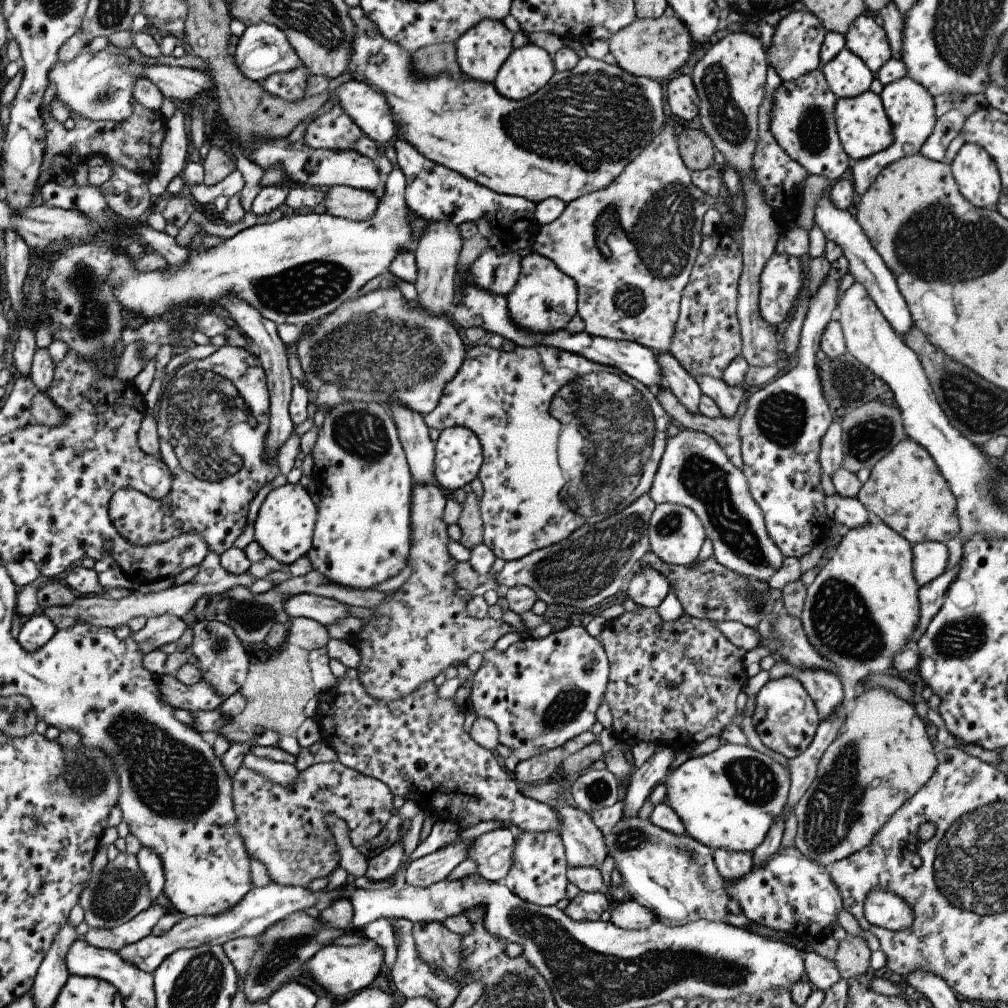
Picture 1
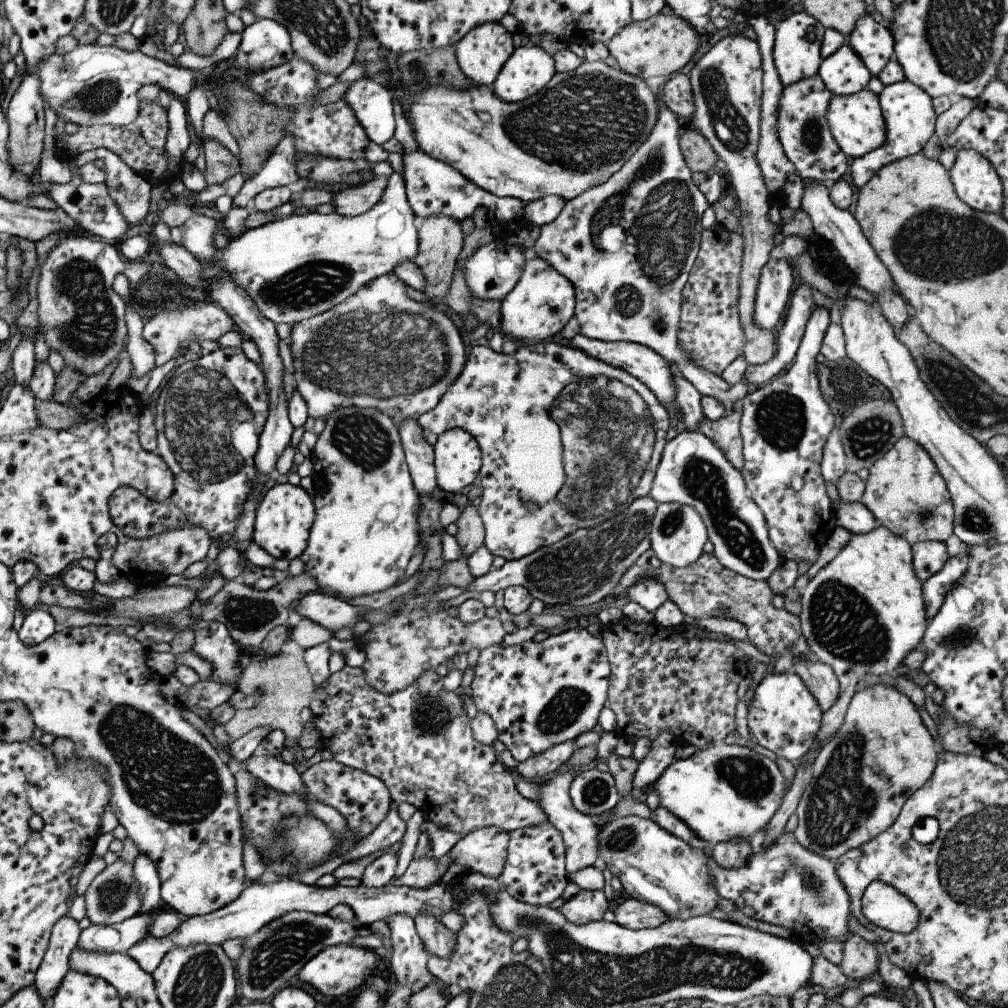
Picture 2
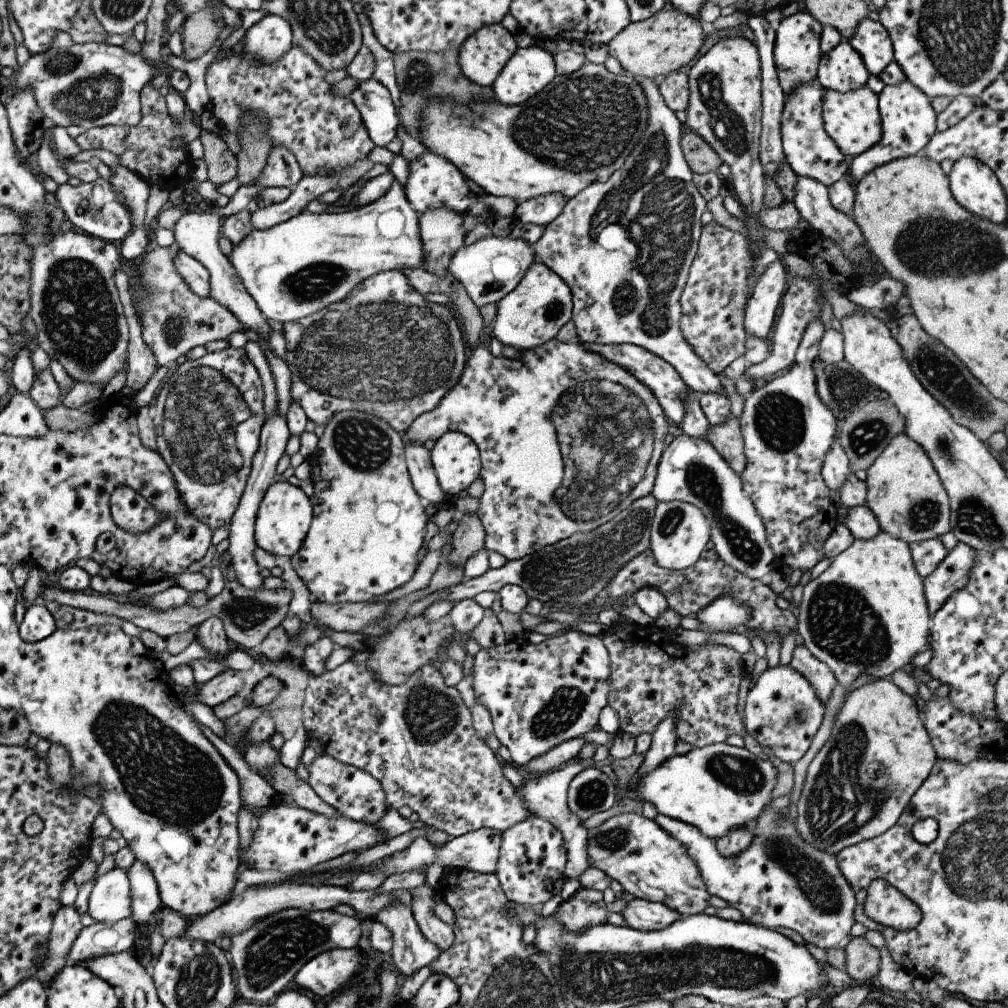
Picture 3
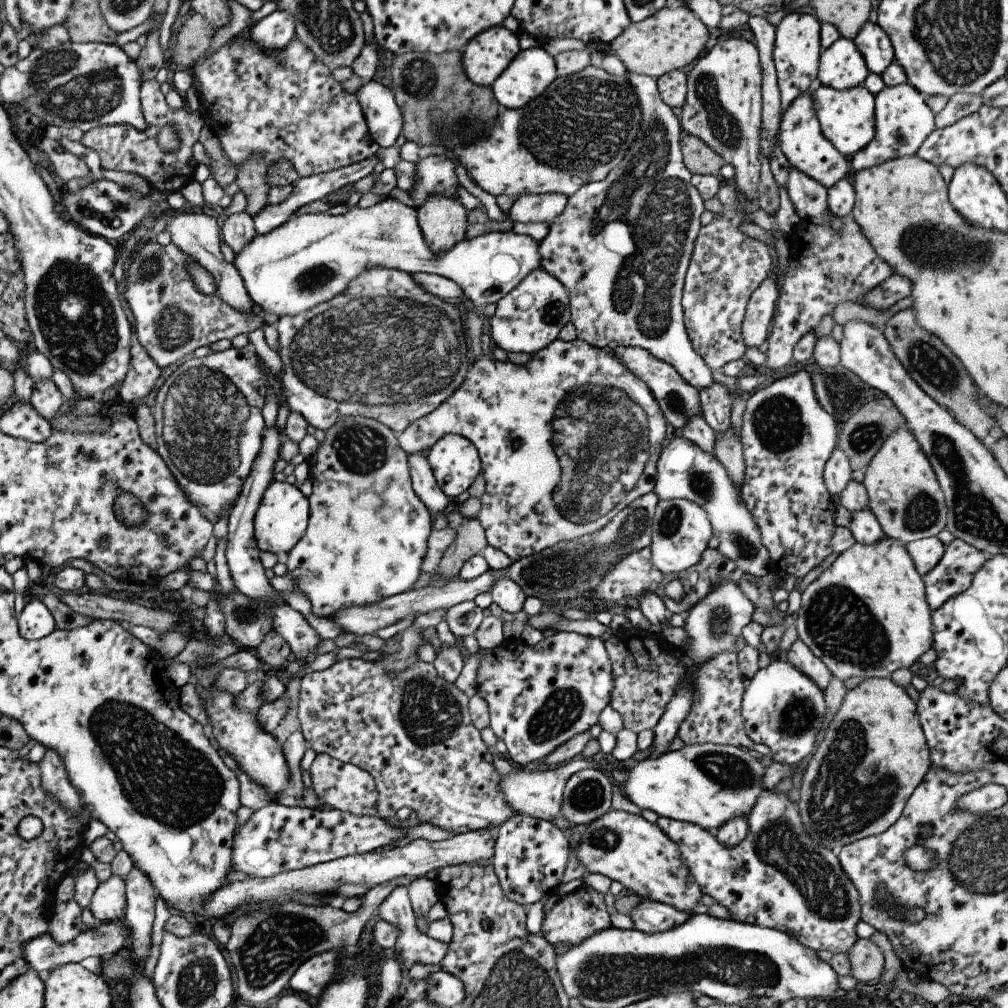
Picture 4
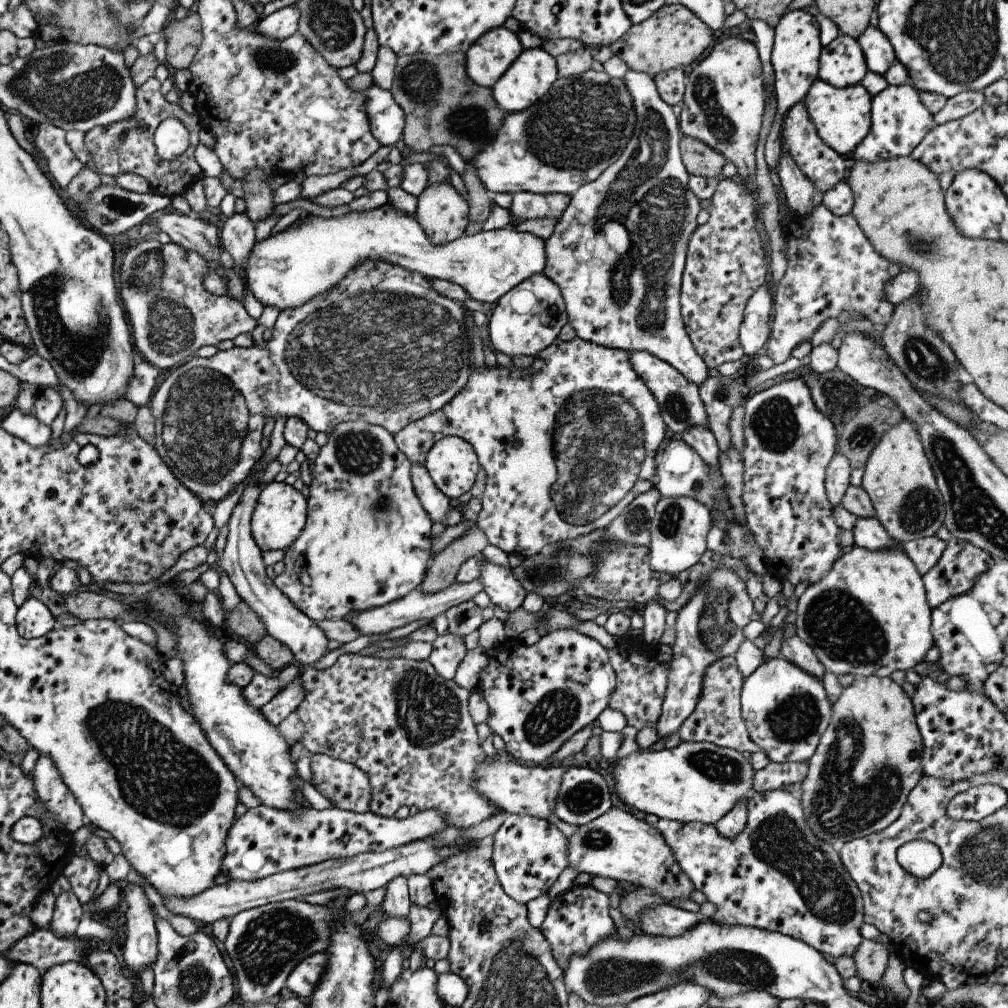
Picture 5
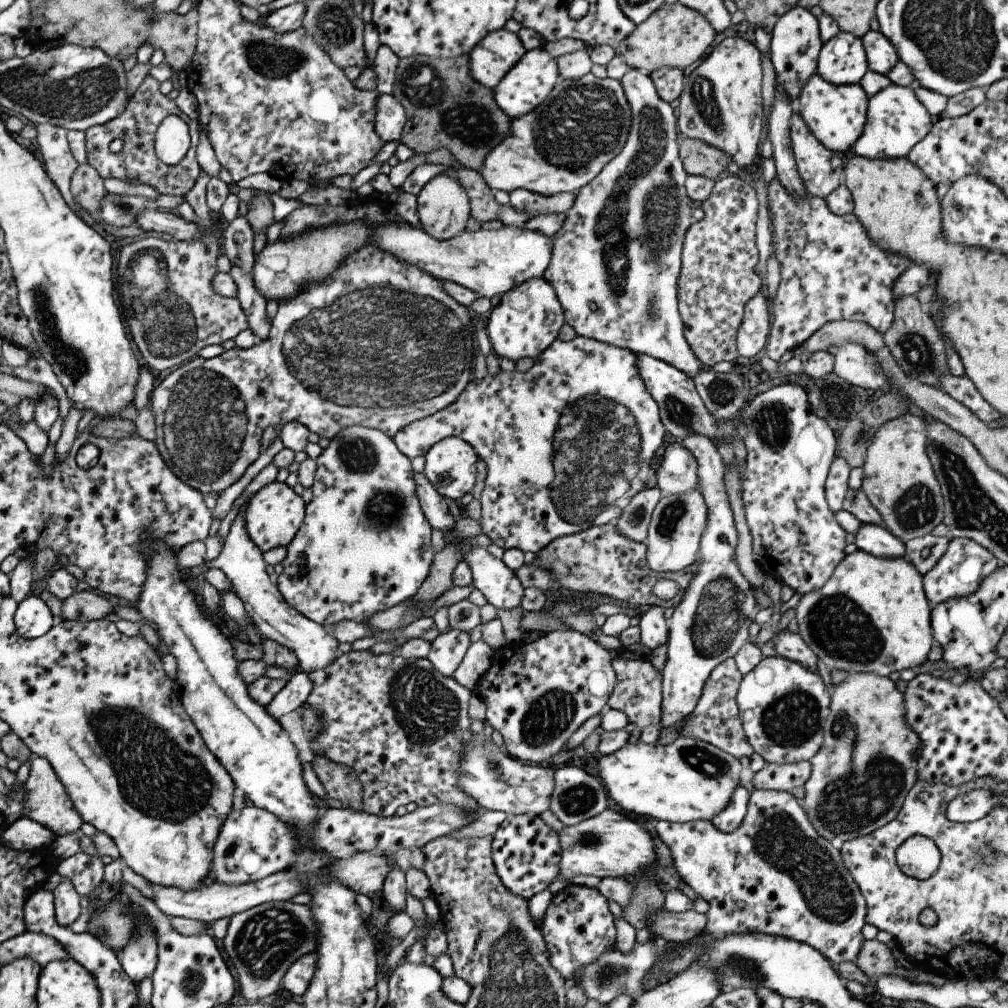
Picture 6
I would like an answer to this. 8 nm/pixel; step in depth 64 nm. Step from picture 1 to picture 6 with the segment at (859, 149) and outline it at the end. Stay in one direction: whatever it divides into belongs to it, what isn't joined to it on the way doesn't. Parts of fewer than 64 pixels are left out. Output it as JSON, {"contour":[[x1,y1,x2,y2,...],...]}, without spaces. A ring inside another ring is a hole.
{"contour":[[814,74,800,90,795,105,800,118,806,122,808,130,816,136,816,140,829,150,846,157,866,126,868,100,866,92,858,83,835,86,826,82,820,74]]}

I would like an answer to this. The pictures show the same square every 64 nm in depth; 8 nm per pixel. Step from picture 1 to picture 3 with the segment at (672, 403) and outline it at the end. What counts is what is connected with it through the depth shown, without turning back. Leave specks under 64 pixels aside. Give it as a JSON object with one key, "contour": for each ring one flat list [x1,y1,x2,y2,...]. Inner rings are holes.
{"contour":[[732,415,722,424,710,425,707,430,707,439,740,475,745,467,745,454,739,418]]}

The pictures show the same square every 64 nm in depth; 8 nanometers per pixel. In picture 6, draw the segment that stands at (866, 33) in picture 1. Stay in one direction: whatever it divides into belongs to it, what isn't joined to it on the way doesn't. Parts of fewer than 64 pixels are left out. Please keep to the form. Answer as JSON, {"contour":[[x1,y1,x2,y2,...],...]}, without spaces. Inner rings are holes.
{"contour":[[870,30,863,38,868,60,868,69,882,75,888,74,898,62,898,50,894,44,880,32]]}

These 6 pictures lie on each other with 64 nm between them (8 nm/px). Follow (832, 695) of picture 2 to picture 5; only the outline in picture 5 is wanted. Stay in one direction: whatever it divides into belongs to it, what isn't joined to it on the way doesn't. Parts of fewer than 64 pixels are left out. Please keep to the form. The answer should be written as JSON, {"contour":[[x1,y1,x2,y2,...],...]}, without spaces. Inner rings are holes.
{"contour":[[795,636,782,640,780,656,822,682,825,666,818,660,810,645,800,640,800,637]]}

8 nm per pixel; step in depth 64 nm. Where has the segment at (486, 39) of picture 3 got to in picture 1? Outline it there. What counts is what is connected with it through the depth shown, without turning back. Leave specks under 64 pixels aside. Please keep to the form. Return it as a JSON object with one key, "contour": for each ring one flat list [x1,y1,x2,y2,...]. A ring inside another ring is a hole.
{"contour":[[484,19,469,28,454,42,457,50,457,61,462,75,466,78,492,83,502,63,514,50,512,47,512,36,514,36,514,33,504,25,503,21]]}

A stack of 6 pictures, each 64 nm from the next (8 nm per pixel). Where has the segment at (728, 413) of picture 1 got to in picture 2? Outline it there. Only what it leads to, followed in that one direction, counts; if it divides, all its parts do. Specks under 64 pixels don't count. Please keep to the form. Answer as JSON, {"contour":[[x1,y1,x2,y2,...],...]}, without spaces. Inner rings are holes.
{"contour":[[659,99,659,117,657,118,656,124,654,125,654,130,648,135,646,142,639,146,639,149,630,157,630,160,626,161,626,164,614,173,606,183,598,185,597,187,592,187,582,194,579,194,576,198,566,201,562,212,551,222,546,224,546,226,541,227,540,234,531,248,530,253,538,255,543,258,555,268,562,276,565,276,574,285,575,290,575,316,580,323,580,333,585,334,591,339,598,339,603,341,626,341,638,343,641,345,646,345,663,356,668,362,674,363,680,374,689,380,699,391,701,395,706,395,718,400,722,405,728,407,728,413,733,409,733,404,736,400,743,399,747,393,750,391,750,386,745,385,740,381,736,385,728,384,721,376,712,374,708,372,705,368,699,367,694,364,687,353,679,345,679,324,681,315,681,297,682,289,686,286,688,282,694,261,696,260,699,246,701,243,701,232,703,231,703,226,701,223,701,218,704,212,710,206,712,206,708,199,700,192,700,189,692,184,691,176,692,171,688,168,685,158,683,157,682,151,679,147,679,136,677,116,667,107,664,108,664,102]]}

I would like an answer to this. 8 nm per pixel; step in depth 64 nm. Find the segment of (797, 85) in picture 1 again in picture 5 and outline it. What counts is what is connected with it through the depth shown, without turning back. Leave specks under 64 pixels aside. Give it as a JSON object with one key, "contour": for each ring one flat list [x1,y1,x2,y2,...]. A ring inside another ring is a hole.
{"contour":[[798,101,785,114,781,126,781,138,783,139,783,148,787,151,787,154,794,159,800,170,819,191,823,193,829,191,830,188,835,187,848,175,849,157,838,154,818,136,816,125,810,118,804,101]]}

